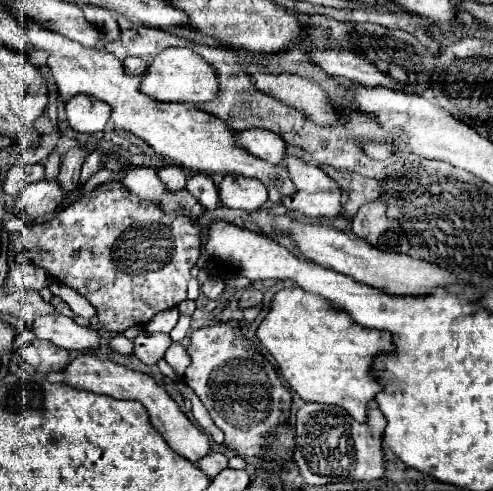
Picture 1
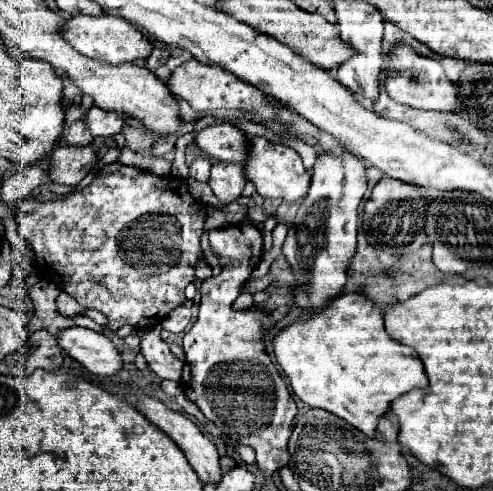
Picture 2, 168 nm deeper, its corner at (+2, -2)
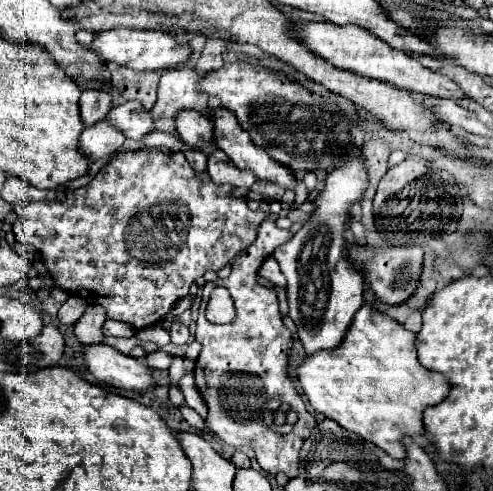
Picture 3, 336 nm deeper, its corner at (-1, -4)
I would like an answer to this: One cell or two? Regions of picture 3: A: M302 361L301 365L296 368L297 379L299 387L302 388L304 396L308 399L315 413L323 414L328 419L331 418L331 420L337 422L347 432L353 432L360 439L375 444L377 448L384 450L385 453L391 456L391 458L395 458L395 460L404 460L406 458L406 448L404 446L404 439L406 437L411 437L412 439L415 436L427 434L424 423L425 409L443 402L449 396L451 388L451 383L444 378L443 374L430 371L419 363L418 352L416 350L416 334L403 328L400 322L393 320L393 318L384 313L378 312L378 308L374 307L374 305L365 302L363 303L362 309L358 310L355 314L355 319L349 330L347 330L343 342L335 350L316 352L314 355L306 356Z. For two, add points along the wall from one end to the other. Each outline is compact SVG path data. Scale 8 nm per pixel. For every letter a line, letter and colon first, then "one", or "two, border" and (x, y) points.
A: one

